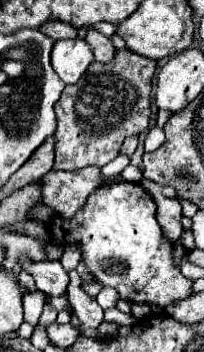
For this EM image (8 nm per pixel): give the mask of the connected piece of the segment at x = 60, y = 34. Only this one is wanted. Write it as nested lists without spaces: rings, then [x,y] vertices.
[[[59,19],[49,21],[49,23],[43,23],[41,25],[41,31],[45,35],[49,35],[51,39],[57,39],[57,41],[59,39],[75,39],[77,37],[77,29],[73,25],[69,25],[69,23],[59,21]]]

